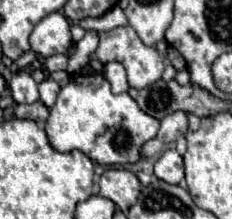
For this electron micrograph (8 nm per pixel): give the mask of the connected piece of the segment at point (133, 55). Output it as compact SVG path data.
M130 26L100 32L98 50L90 56L102 64L120 62L126 68L128 84L136 90L148 88L162 78L164 60L156 48L146 46Z

